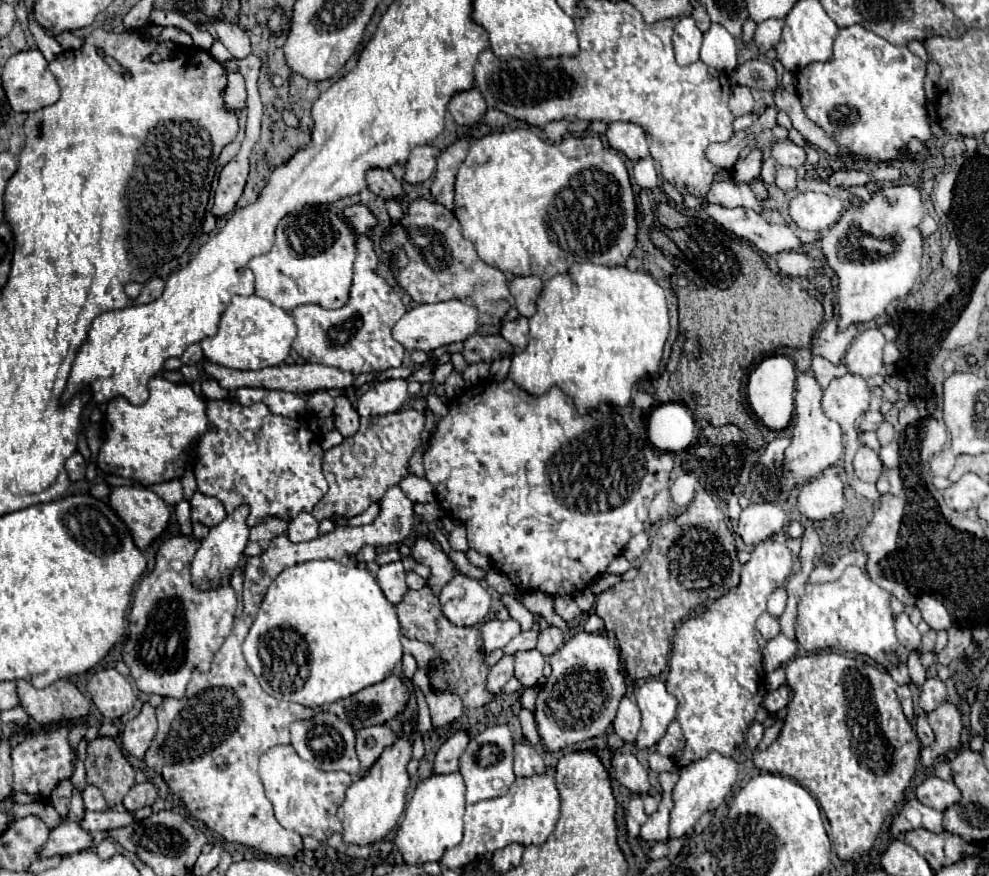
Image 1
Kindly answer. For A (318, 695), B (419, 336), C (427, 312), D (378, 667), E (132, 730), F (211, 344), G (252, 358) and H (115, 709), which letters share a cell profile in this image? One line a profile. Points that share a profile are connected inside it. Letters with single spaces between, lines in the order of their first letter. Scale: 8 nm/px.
A D
B C
E
F G
H

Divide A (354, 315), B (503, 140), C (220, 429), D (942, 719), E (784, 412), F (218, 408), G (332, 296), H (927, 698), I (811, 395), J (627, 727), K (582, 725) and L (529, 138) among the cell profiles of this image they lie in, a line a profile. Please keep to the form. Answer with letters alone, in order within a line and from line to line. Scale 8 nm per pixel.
A
B L
C F
D
E
G
H
I
J
K

